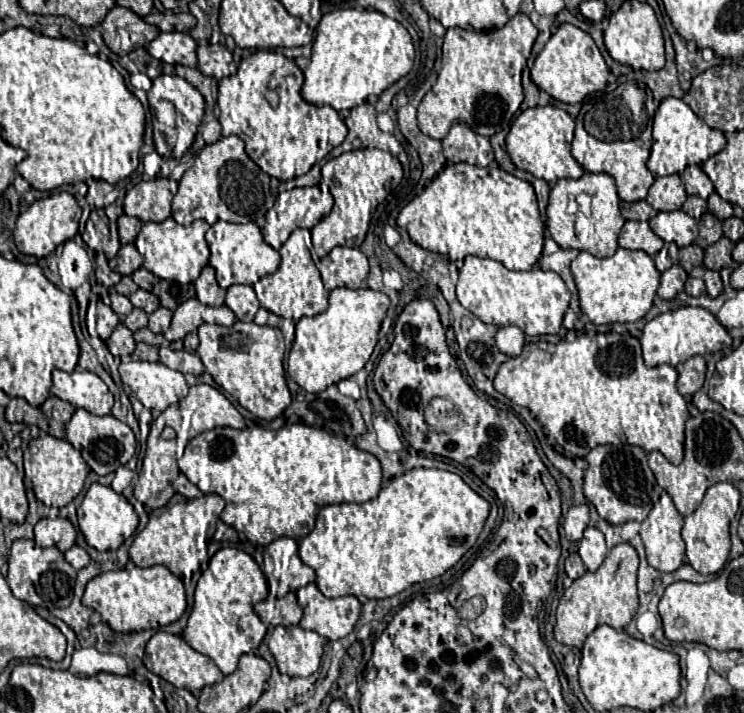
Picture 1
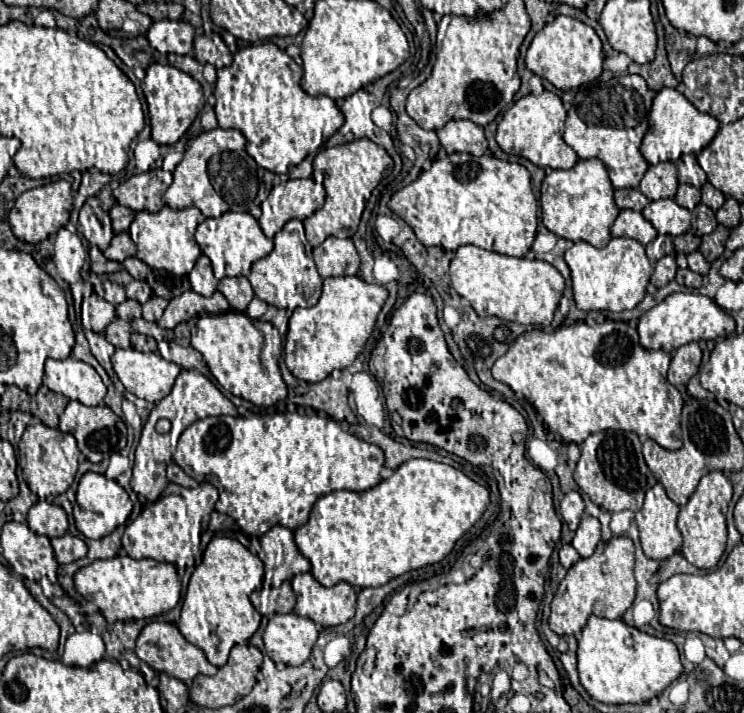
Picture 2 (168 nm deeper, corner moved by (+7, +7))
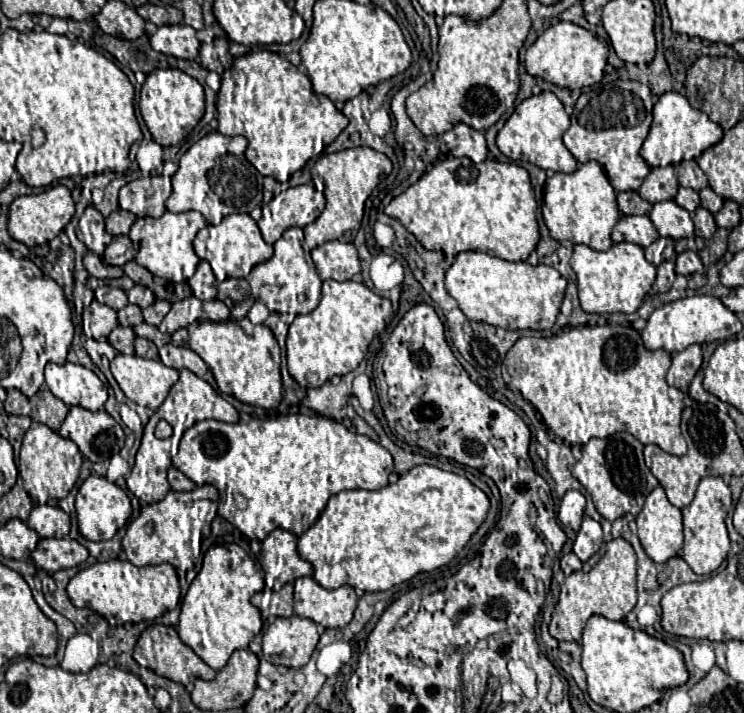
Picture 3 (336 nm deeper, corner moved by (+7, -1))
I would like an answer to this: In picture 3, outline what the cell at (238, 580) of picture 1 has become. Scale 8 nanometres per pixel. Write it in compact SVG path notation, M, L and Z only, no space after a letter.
M236 543L227 545L217 545L210 547L206 553L204 553L204 563L202 563L202 569L200 573L196 575L196 579L192 581L188 589L188 593L184 595L184 601L182 601L182 607L180 607L180 623L176 627L180 639L190 645L194 649L194 653L206 663L210 665L212 669L220 671L230 655L236 651L236 649L246 649L248 643L260 633L260 629L263 627L264 619L261 616L258 607L251 603L251 598L258 592L264 589L263 573L260 573L254 565L254 561L250 559L250 555L238 547Z

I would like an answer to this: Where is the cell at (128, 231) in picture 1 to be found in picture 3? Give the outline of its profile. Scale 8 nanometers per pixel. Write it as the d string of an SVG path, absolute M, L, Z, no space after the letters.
M116 209L106 219L106 231L110 235L126 235L130 231L130 227L132 227L134 221L136 221L134 213L128 213L124 209Z

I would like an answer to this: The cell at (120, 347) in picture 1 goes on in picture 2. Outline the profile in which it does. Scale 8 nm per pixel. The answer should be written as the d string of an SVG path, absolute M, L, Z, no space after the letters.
M114 319L106 331L106 341L112 343L114 347L122 347L122 349L128 349L130 347L130 335L132 335L132 327L128 321L122 321L122 319Z

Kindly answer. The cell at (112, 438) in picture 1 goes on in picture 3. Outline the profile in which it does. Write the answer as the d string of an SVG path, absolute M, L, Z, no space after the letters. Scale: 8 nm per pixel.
M70 407L68 417L58 433L72 439L82 455L94 463L108 461L124 447L122 427L104 409L92 413L88 409Z

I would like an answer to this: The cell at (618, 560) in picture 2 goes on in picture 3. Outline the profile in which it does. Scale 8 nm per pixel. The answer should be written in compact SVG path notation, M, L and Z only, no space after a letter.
M618 537L602 545L600 557L596 555L584 563L584 567L566 577L560 589L560 599L552 613L550 635L558 641L580 643L582 629L592 615L604 615L606 619L622 621L636 605L636 553L632 545Z

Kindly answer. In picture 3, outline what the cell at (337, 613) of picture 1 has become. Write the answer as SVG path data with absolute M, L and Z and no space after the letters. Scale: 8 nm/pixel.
M300 577L294 583L294 613L314 623L334 629L352 621L358 597L350 585L324 589L312 577Z

